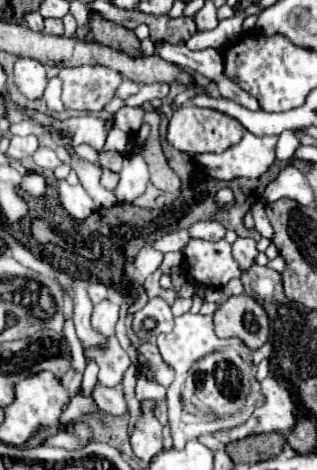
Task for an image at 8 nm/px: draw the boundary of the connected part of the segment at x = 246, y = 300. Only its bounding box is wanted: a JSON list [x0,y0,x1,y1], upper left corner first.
[214,295,268,351]

